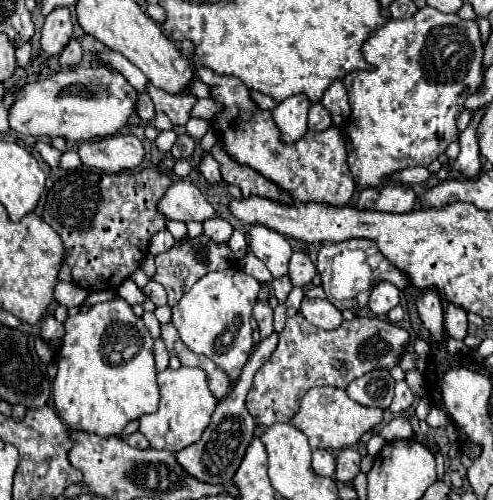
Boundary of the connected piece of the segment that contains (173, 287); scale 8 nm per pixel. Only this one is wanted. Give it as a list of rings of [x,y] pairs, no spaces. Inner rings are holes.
[[[203,234],[197,238],[189,238],[189,242],[181,242],[179,248],[171,248],[169,252],[155,256],[157,272],[155,272],[153,280],[165,286],[165,290],[169,294],[169,306],[175,306],[181,300],[183,292],[187,292],[199,278],[203,278],[207,272],[225,270],[229,266],[229,260],[231,260],[229,246],[227,244],[215,244],[213,240],[209,240]]]

